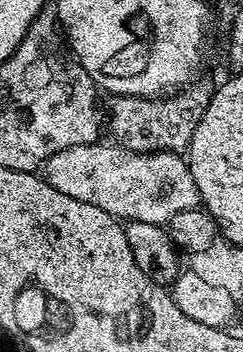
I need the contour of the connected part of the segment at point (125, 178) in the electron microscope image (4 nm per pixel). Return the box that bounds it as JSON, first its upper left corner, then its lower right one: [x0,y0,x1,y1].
[43,141,201,225]

